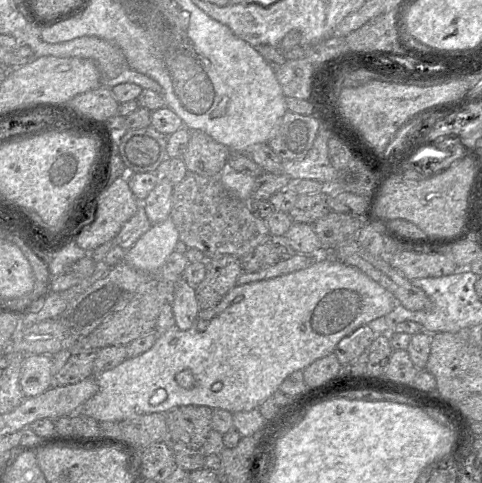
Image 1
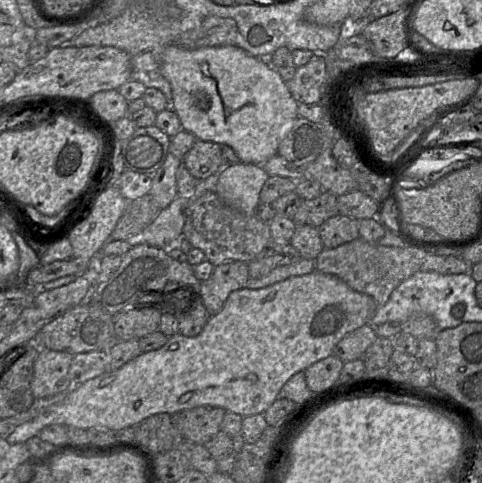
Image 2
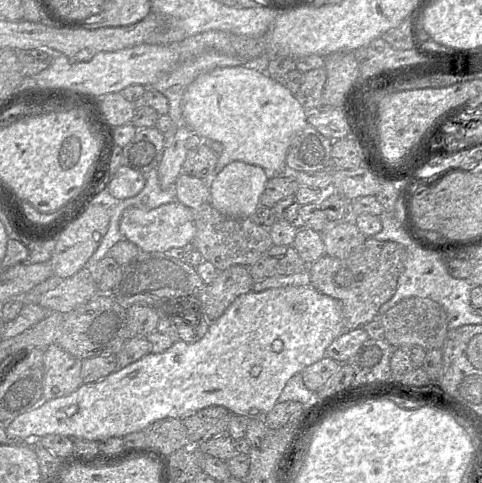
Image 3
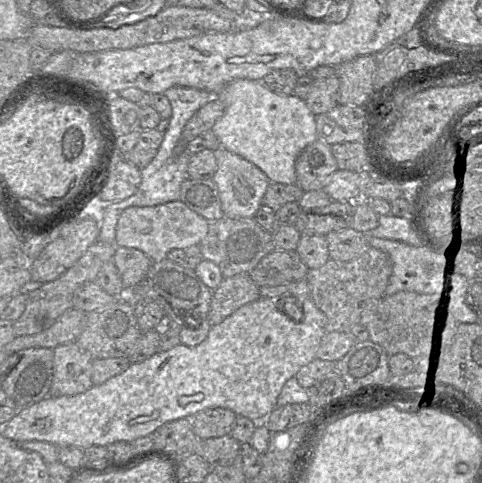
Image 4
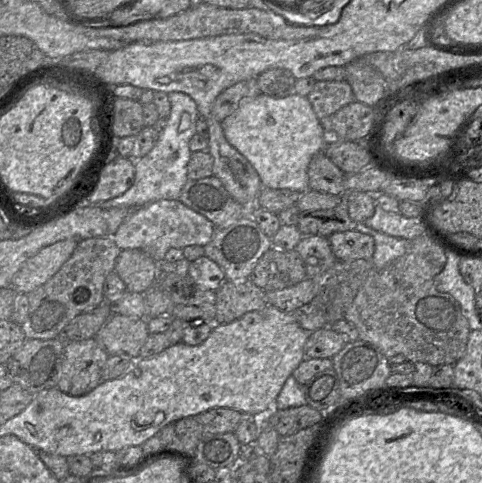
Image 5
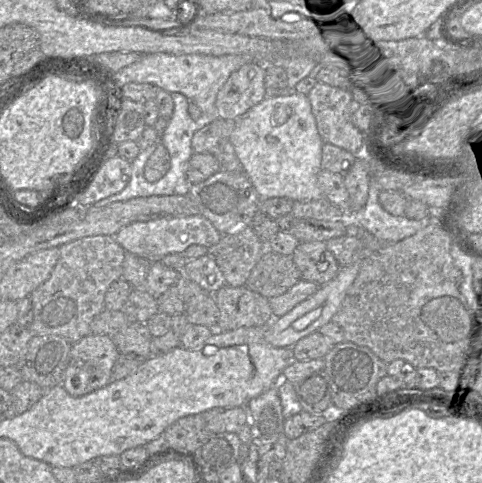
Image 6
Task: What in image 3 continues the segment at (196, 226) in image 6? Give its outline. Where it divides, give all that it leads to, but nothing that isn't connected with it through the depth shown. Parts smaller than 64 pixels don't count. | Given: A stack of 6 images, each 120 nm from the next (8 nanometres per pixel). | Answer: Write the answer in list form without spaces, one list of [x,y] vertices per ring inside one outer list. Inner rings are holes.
[[[178,200],[151,210],[129,206],[121,215],[119,228],[124,239],[133,242],[145,252],[166,252],[171,248],[183,248],[193,240],[196,233],[192,208]]]

